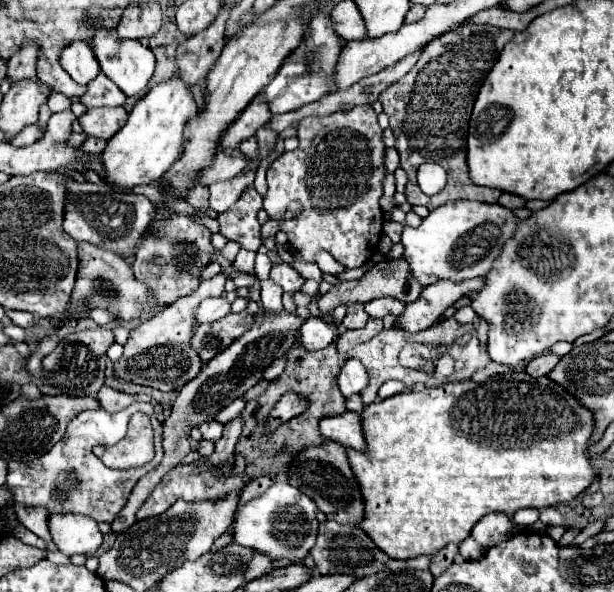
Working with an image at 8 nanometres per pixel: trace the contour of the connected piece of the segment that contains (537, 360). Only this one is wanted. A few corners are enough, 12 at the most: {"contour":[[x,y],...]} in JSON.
{"contour":[[544,353],[526,365],[526,373],[534,377],[546,375],[556,363],[558,355]]}

